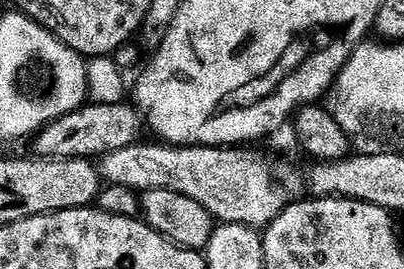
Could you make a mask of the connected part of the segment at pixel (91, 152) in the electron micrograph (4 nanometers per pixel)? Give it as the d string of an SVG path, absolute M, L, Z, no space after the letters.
M126 101L119 103L84 104L78 110L69 112L65 116L58 118L56 122L50 122L34 135L34 153L41 158L90 158L111 154L114 150L120 150L125 146L130 146L136 141L139 133L145 130L145 122L138 109Z

